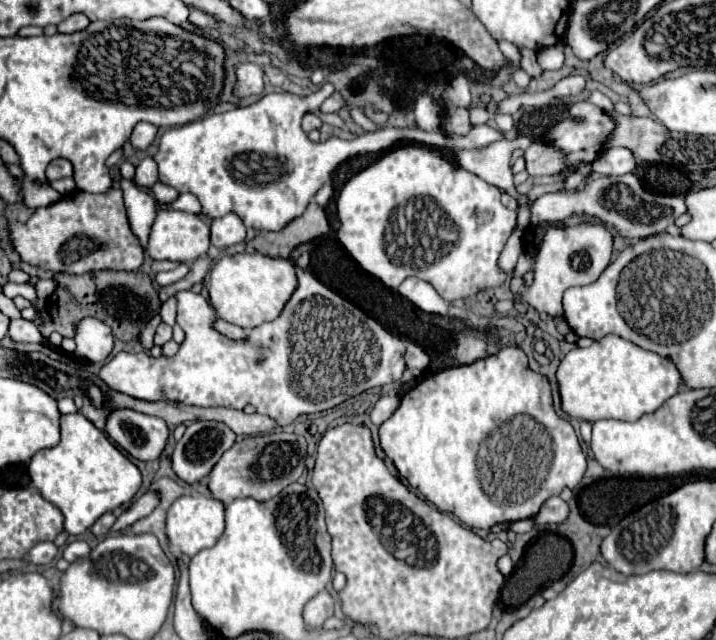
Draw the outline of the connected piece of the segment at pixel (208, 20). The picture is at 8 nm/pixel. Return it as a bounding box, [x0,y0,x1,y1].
[189,8,217,30]

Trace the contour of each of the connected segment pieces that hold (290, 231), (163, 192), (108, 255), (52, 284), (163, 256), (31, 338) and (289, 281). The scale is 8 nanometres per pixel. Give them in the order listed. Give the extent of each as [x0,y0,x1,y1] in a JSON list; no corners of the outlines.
[[267,202,329,258],[151,182,179,202],[9,186,145,274],[35,280,57,298],[147,210,211,264],[9,318,43,344],[209,254,297,330]]

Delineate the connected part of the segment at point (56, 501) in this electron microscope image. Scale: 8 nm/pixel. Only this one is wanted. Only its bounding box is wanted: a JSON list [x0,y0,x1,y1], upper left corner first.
[29,412,141,536]

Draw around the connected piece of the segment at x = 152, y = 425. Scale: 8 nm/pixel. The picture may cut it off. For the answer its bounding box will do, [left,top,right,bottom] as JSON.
[105,410,169,462]

